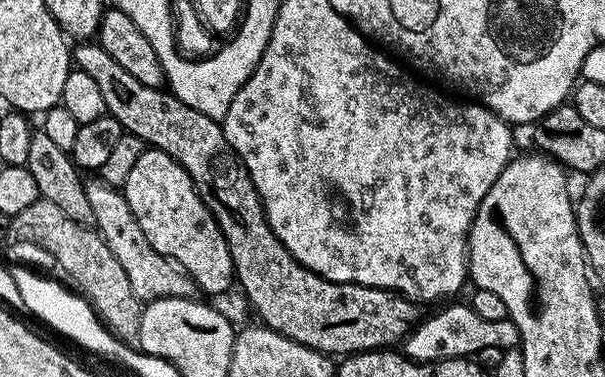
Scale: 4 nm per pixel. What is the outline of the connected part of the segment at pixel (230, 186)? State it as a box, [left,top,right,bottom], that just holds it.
[72,41,423,357]

